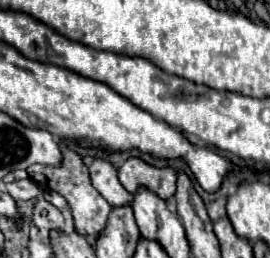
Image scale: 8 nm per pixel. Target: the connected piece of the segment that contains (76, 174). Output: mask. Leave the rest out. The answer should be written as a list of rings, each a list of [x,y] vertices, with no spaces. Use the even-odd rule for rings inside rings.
[[[62,147],[62,153],[64,153],[64,159],[62,159],[62,165],[60,167],[38,167],[38,165],[34,165],[34,167],[28,169],[28,175],[38,185],[44,185],[46,187],[46,183],[48,183],[48,189],[50,191],[60,193],[70,203],[70,209],[72,209],[72,215],[74,215],[74,227],[76,227],[76,231],[80,235],[90,237],[90,239],[98,239],[102,235],[102,231],[106,229],[106,223],[108,223],[108,217],[110,217],[112,207],[92,187],[90,177],[88,177],[88,169],[84,167],[82,159],[72,149],[68,149],[68,147]]]

